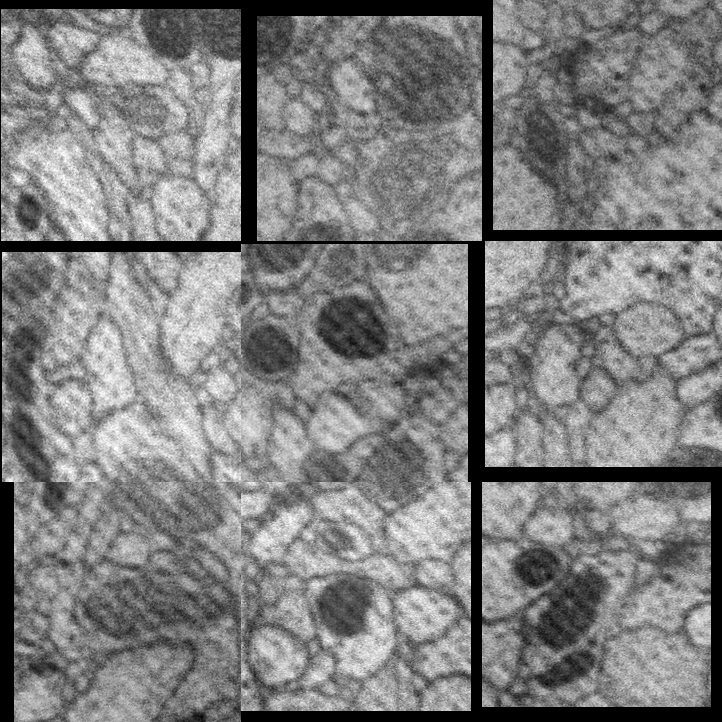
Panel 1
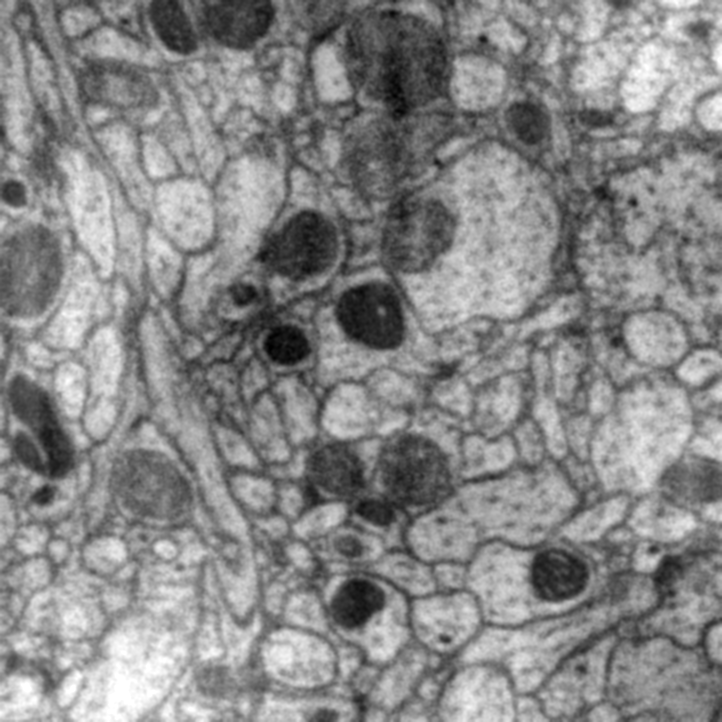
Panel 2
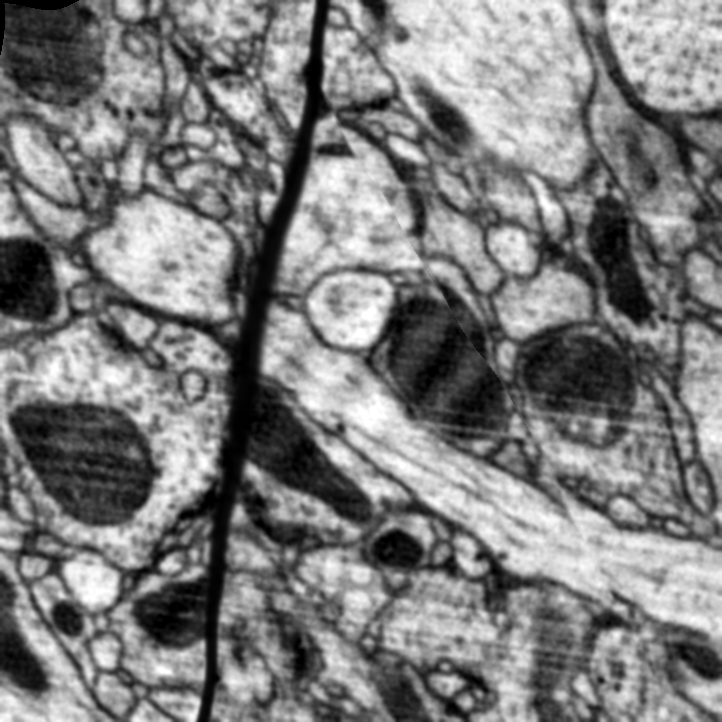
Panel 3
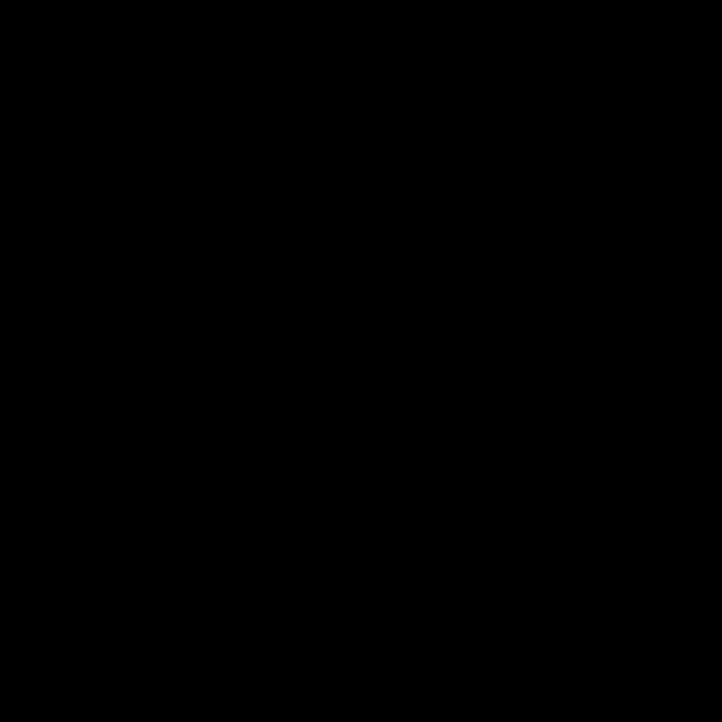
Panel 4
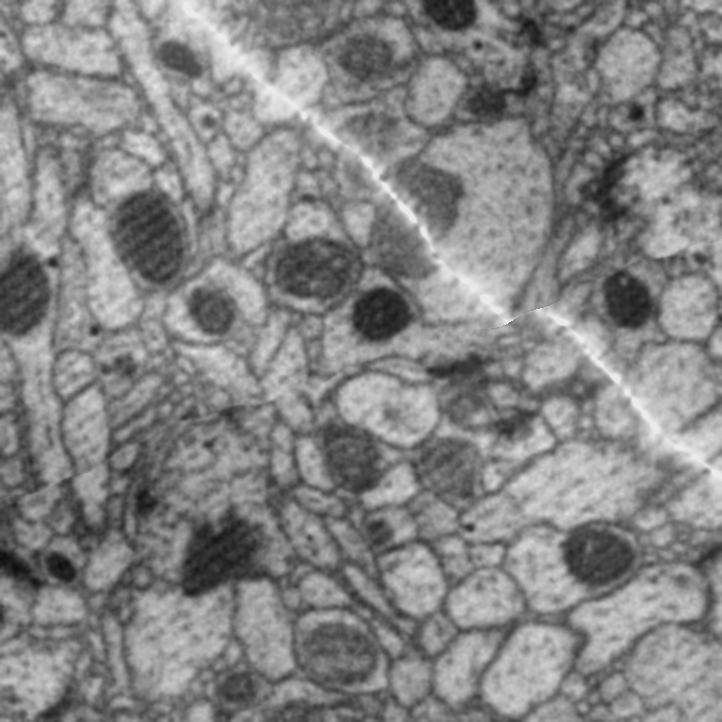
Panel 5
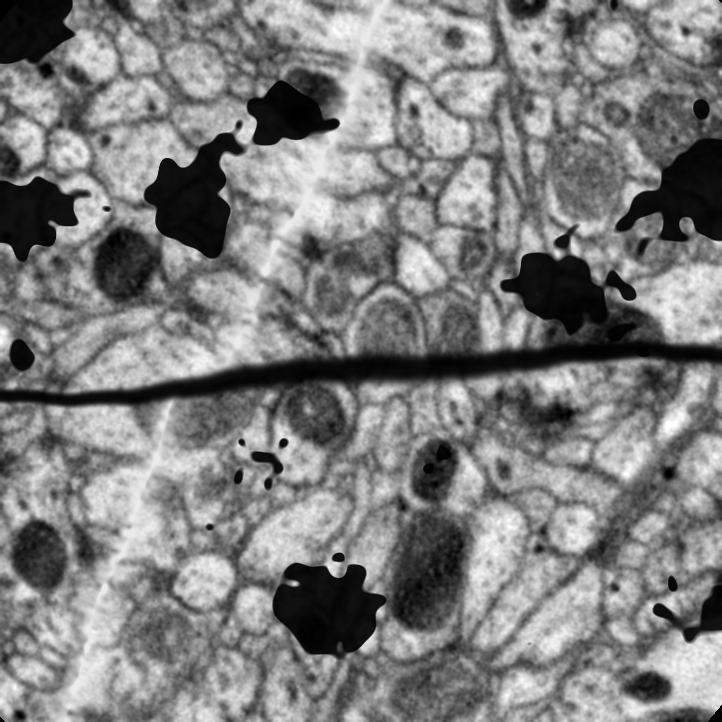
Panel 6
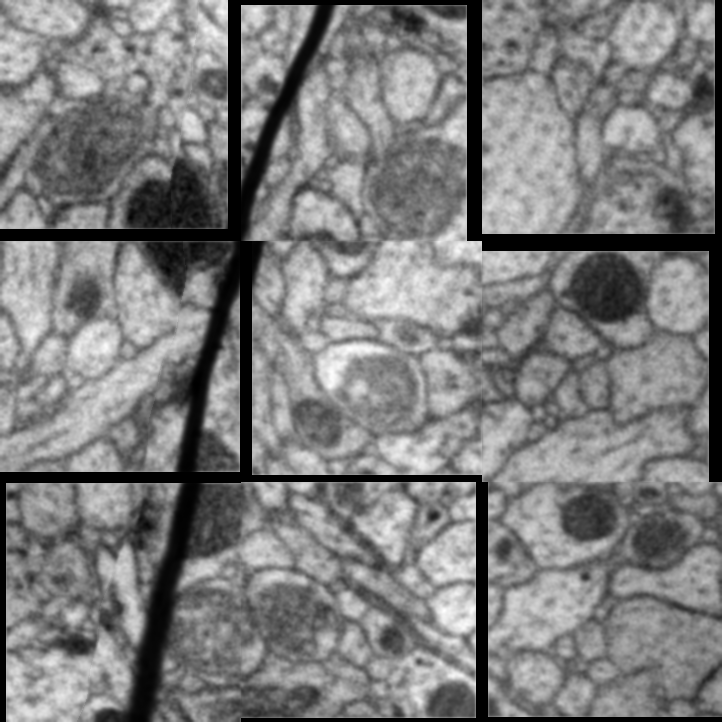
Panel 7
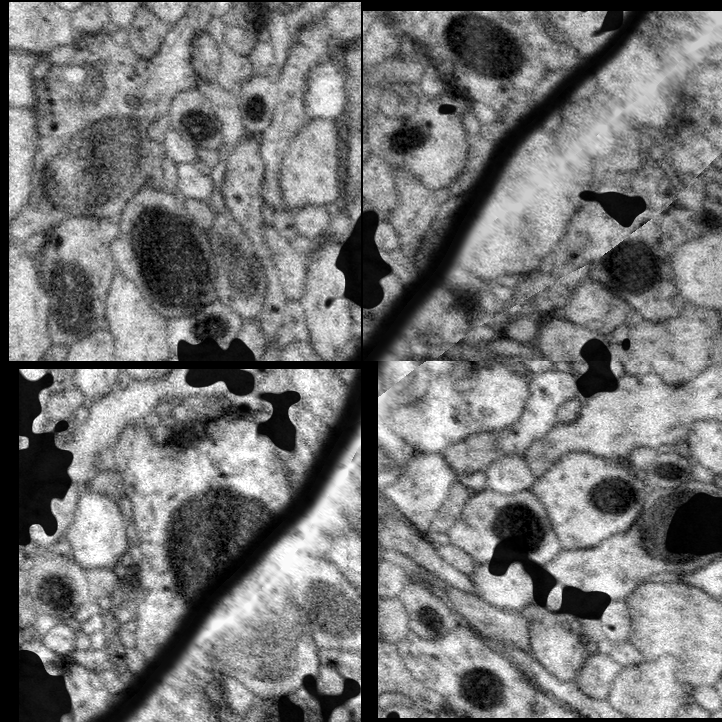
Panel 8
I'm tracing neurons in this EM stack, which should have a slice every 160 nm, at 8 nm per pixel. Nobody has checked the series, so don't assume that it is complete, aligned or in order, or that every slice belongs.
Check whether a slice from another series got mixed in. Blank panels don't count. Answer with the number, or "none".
3

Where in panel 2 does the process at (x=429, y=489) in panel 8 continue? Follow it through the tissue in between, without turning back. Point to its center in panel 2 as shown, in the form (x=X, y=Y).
(x=366, y=611)

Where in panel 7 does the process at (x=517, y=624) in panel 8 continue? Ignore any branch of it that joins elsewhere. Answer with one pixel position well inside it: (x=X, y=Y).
(x=377, y=580)

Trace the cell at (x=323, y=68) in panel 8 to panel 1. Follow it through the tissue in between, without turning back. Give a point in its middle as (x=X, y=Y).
(x=349, y=79)

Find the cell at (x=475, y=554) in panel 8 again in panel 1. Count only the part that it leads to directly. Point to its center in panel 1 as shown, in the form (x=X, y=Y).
(x=425, y=616)

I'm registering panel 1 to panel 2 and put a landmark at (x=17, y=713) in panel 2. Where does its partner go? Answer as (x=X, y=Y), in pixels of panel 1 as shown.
(x=30, y=712)

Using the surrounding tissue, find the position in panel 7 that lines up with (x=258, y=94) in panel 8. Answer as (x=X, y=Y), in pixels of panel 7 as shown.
(x=266, y=65)

